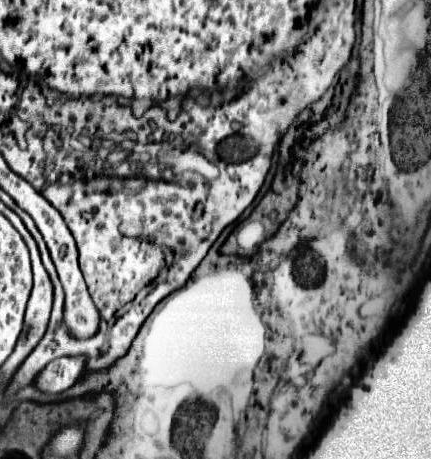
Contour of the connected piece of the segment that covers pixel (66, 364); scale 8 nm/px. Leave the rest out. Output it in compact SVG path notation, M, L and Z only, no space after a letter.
M55 358L35 378L33 386L43 394L59 394L71 388L83 372L85 358Z

